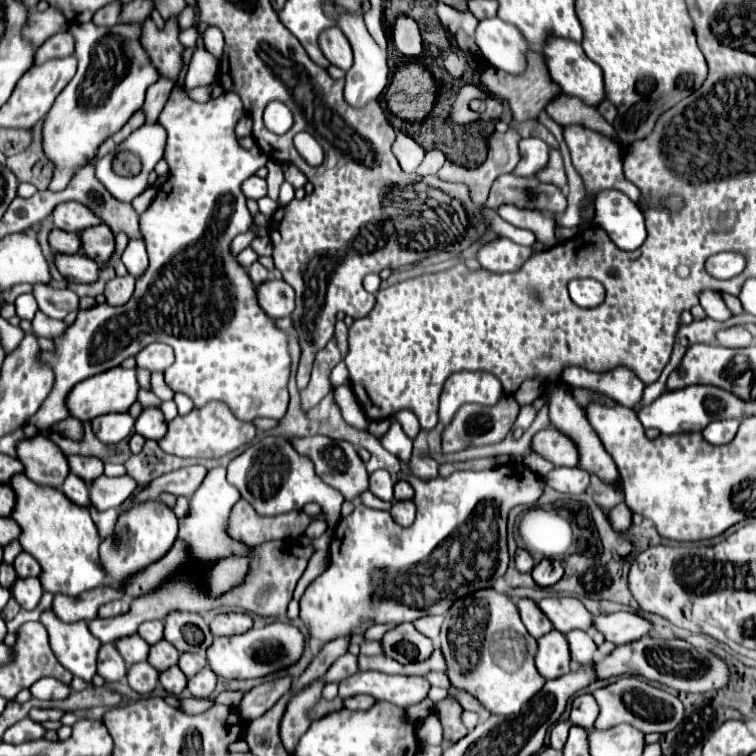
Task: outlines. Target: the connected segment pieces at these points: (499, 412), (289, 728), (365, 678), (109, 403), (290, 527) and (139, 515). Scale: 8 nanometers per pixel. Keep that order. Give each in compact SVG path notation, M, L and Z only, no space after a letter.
M503 396L499 400L499 404L495 404L493 408L481 406L481 404L465 404L465 408L461 408L461 412L457 412L457 416L453 418L453 424L449 424L449 428L445 428L445 432L443 432L443 452L453 454L453 452L461 452L469 446L487 446L487 444L501 442L505 438L507 398L513 398L513 396Z
M317 682L317 684L313 684L313 688L303 690L289 700L289 704L285 708L285 714L281 718L281 726L279 726L281 742L289 752L293 752L293 748L297 746L297 740L309 728L311 722L307 718L307 710L321 698L321 688L323 686L325 686L323 682Z
M357 672L339 684L339 696L349 698L357 694L369 694L375 700L391 702L399 708L419 704L427 698L429 682L419 676L391 676L383 672Z
M117 366L109 372L91 376L89 380L77 384L77 388L73 388L73 392L69 394L69 408L73 408L73 416L77 416L79 420L93 420L109 412L127 412L131 404L137 402L137 394L139 394L137 370L135 368L127 370L123 366Z
M239 500L231 510L231 520L227 522L227 534L233 540L241 540L249 546L259 546L269 540L299 538L311 518L305 512L289 512L273 518L261 518L253 512L247 500Z
M159 500L149 504L139 504L137 508L123 512L119 516L113 536L107 536L101 542L101 564L107 572L113 572L113 576L129 576L129 572L145 568L145 564L151 564L153 560L165 556L165 552L173 546L177 532L179 532L179 522L171 508L167 508Z

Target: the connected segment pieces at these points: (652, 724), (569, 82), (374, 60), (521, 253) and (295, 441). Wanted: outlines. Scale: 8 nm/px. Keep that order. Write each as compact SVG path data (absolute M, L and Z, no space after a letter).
M619 676L615 682L607 684L605 688L595 690L593 698L597 700L599 710L601 710L599 718L595 722L597 730L607 730L607 728L627 722L645 734L649 734L649 732L665 734L683 720L683 704L677 696L673 696L661 688L655 688L635 676Z
M565 38L547 39L547 44L543 48L545 52L545 60L549 60L549 72L551 78L561 86L563 94L579 98L583 104L597 108L603 100L605 100L605 86L603 86L603 72L601 68L585 56L585 52L581 44L577 44L572 40Z
M347 16L345 22L341 22L341 30L345 32L351 48L353 48L353 58L355 64L353 68L347 72L345 78L345 100L349 106L353 108L363 108L369 102L377 100L381 96L381 92L385 90L387 82L389 82L389 68L387 68L387 56L385 50L381 50L375 40L369 36L365 24L363 24L363 16Z
M499 238L491 244L485 244L479 250L477 260L481 262L481 266L485 270L503 274L503 272L517 270L533 252L539 252L539 250L543 250L543 244L539 244L539 242L535 242L531 248L525 248L507 238Z
M327 436L289 438L289 442L293 444L293 448L295 448L301 456L307 456L307 458L315 464L317 476L319 476L325 484L329 484L331 488L339 490L345 500L353 502L353 500L357 500L363 492L369 490L369 474L367 474L367 470L365 470L365 464L363 464L363 460L359 458L359 454L355 452L355 448L353 448L349 442L329 440Z

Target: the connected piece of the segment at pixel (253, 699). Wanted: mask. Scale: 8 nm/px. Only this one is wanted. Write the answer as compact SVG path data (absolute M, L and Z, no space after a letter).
M279 678L275 682L263 682L263 684L255 686L237 704L237 712L239 712L241 720L251 722L251 720L263 716L263 712L269 710L269 708L273 708L273 704L285 692L289 692L289 688L291 688L291 680L289 678Z

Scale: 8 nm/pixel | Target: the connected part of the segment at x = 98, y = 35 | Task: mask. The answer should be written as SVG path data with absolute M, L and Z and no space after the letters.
M93 22L71 26L71 32L77 36L75 56L79 68L75 78L57 96L43 126L43 150L57 168L49 184L51 192L61 192L77 168L85 166L87 160L95 156L99 144L115 130L121 130L125 120L143 106L145 90L157 80L159 72L141 44L141 30L141 22L119 22L111 28Z

